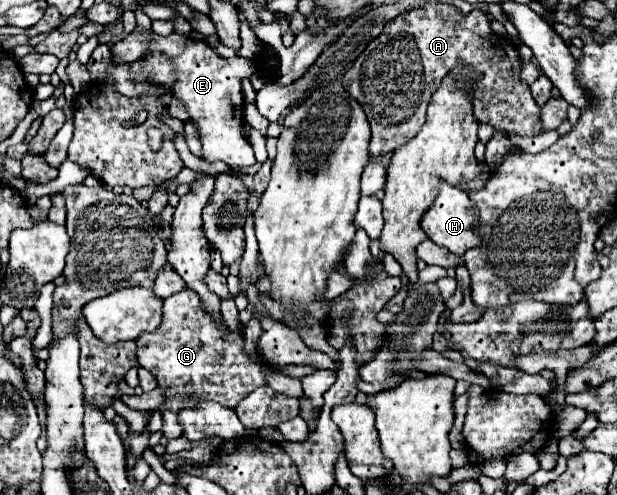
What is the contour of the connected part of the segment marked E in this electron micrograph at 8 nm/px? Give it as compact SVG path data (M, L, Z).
M153 34L149 52L143 60L131 64L135 80L151 80L165 86L173 96L185 102L191 122L199 128L203 158L207 162L223 160L231 168L253 166L255 154L251 144L243 136L243 94L241 80L251 78L255 72L255 62L243 56L233 56L229 60L217 56L217 52L205 42L191 40L187 36L171 34L167 38Z

